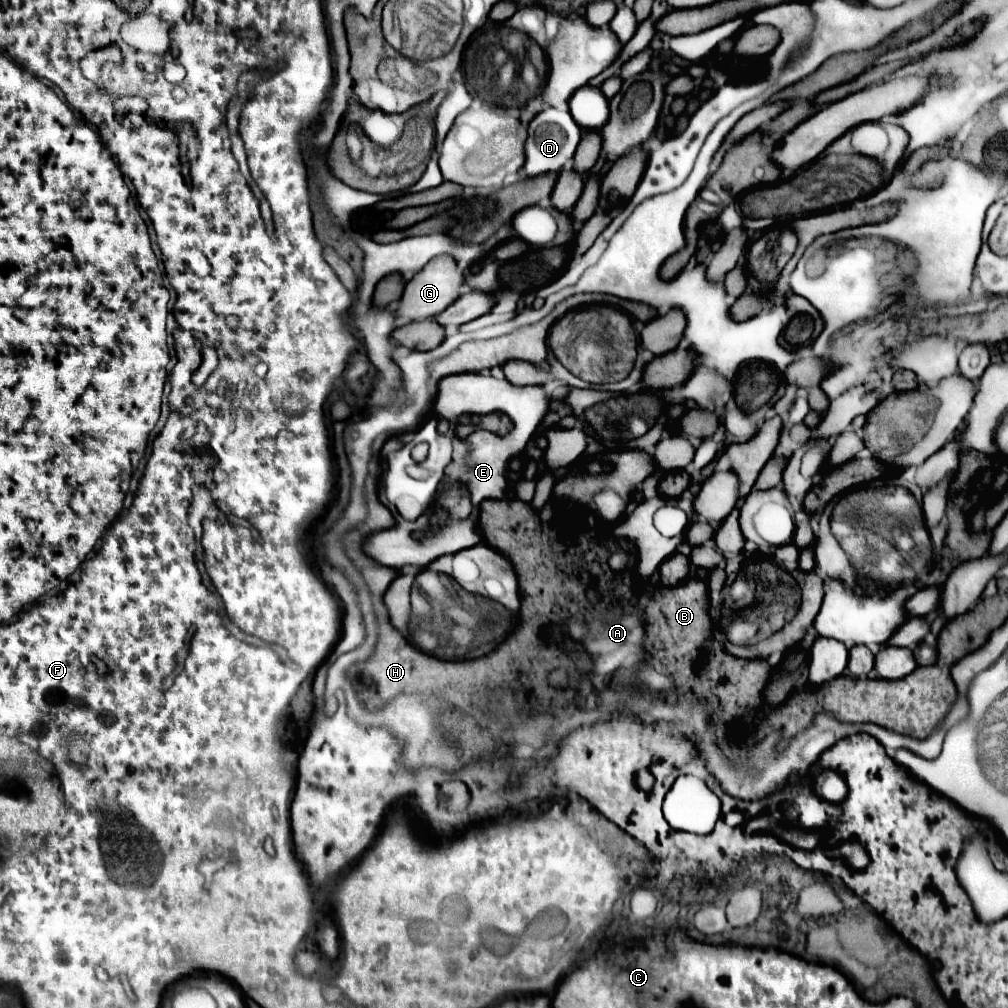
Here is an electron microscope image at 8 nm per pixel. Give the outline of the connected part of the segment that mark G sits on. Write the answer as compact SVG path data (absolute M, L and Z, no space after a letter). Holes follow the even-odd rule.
M438 257L436 261L432 259L420 273L416 273L406 283L404 295L400 299L400 307L396 309L396 317L400 321L424 321L424 319L432 319L436 315L440 315L442 311L446 311L464 291L466 291L466 283L464 283L464 275L458 271L458 263L450 261L450 257L442 257L442 259ZM450 265L454 265L454 269Z

